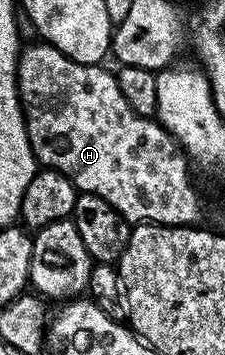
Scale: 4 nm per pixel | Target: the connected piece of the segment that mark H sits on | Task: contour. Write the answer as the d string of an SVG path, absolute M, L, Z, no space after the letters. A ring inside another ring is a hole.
M38 43L18 55L18 98L26 115L26 130L34 159L39 166L64 174L79 193L100 195L112 203L131 223L197 226L202 217L202 201L190 178L191 166L174 136L154 117L141 117L120 95L117 76L101 64L81 65L66 57L55 45Z

